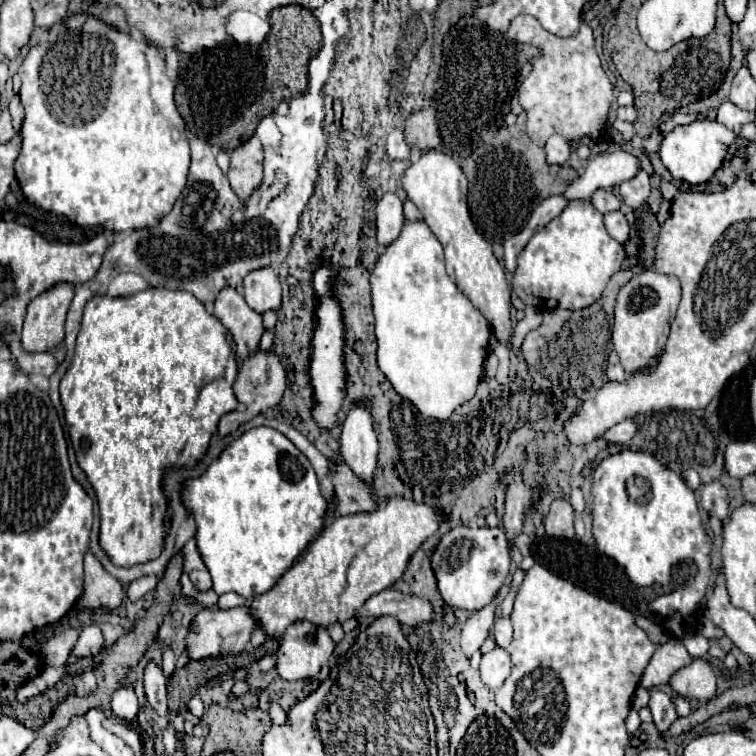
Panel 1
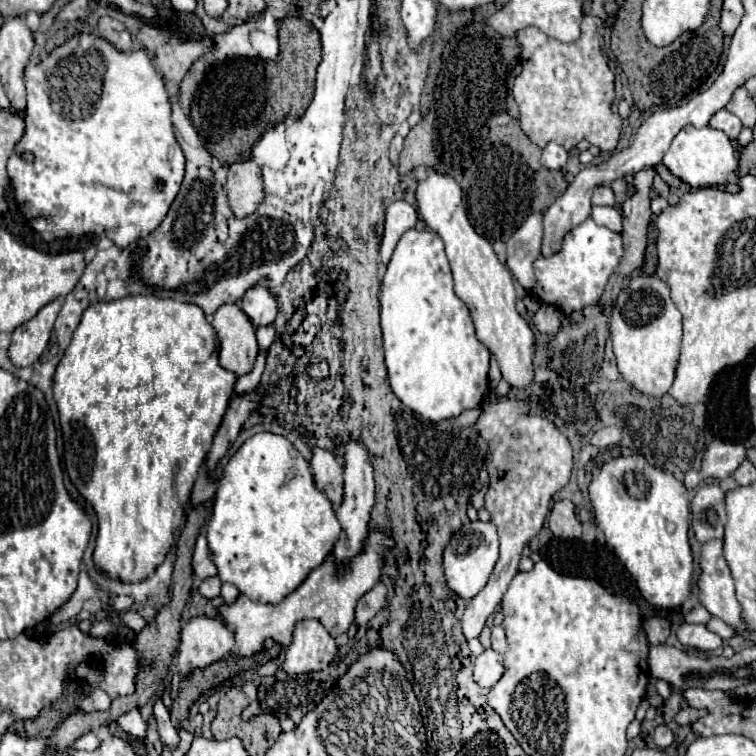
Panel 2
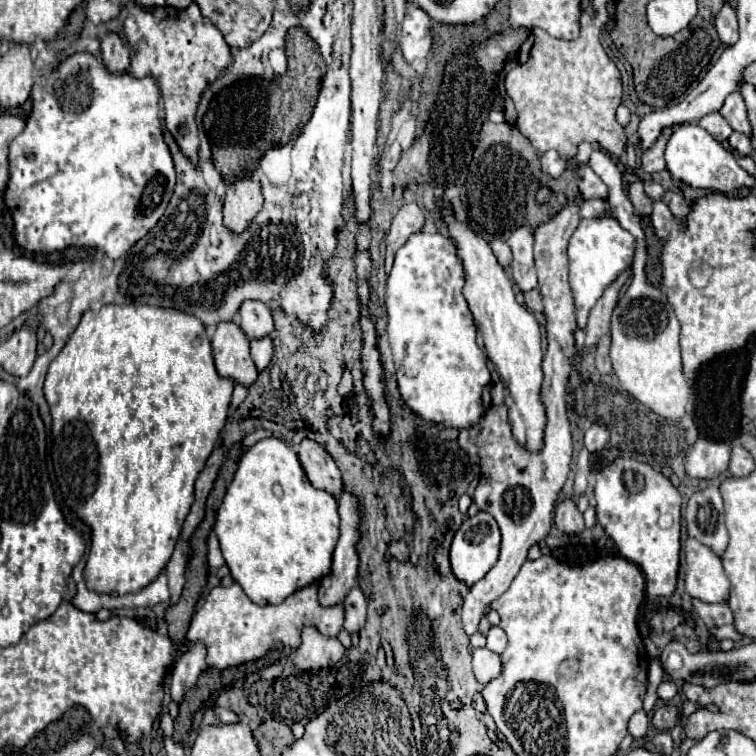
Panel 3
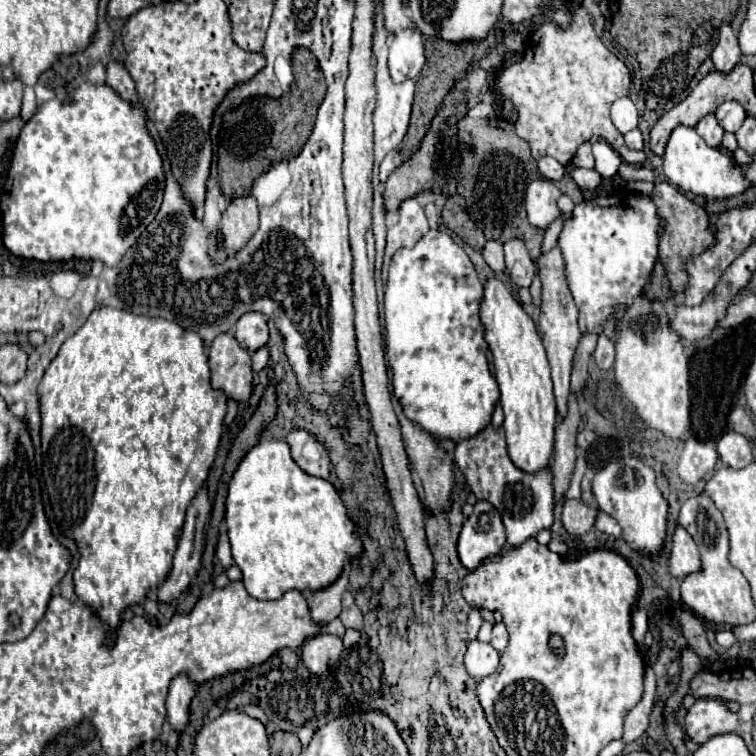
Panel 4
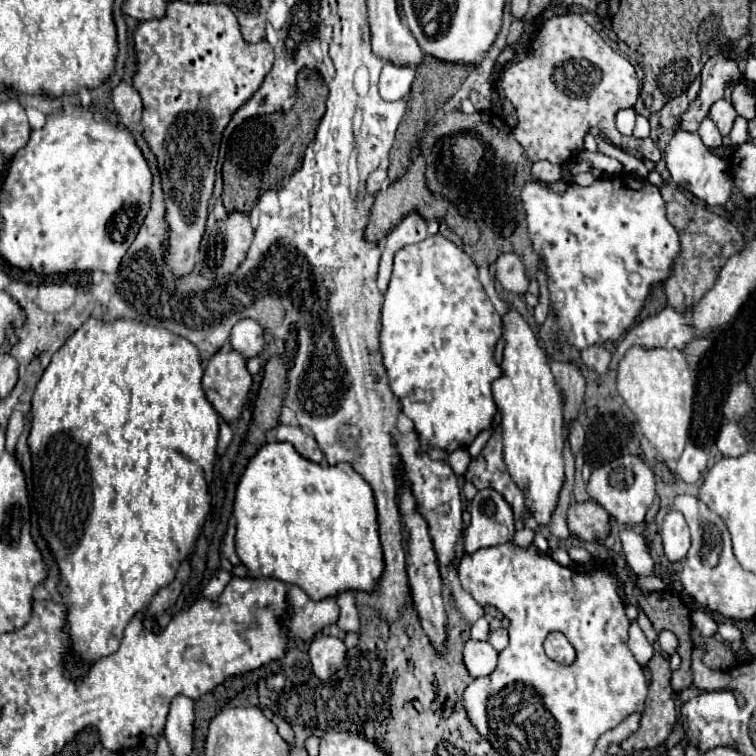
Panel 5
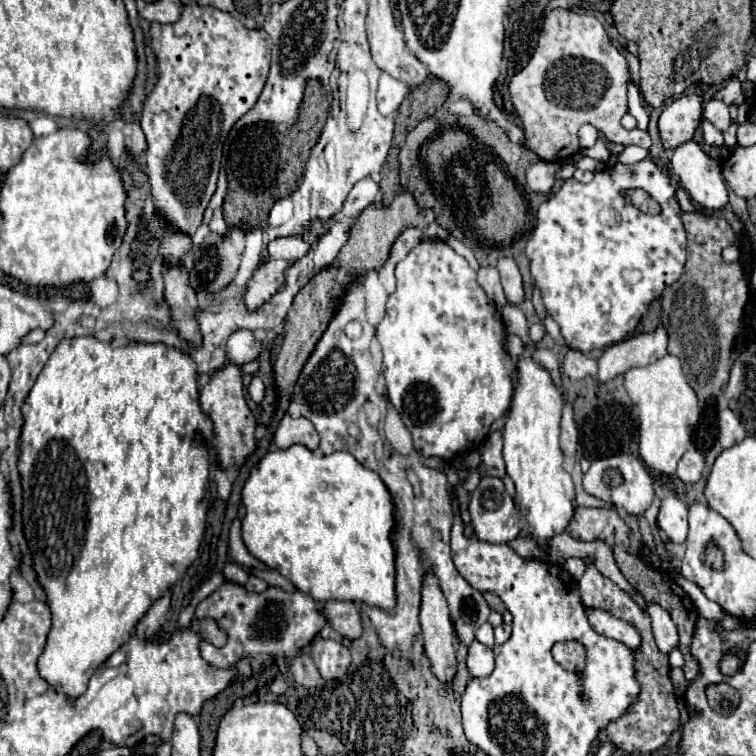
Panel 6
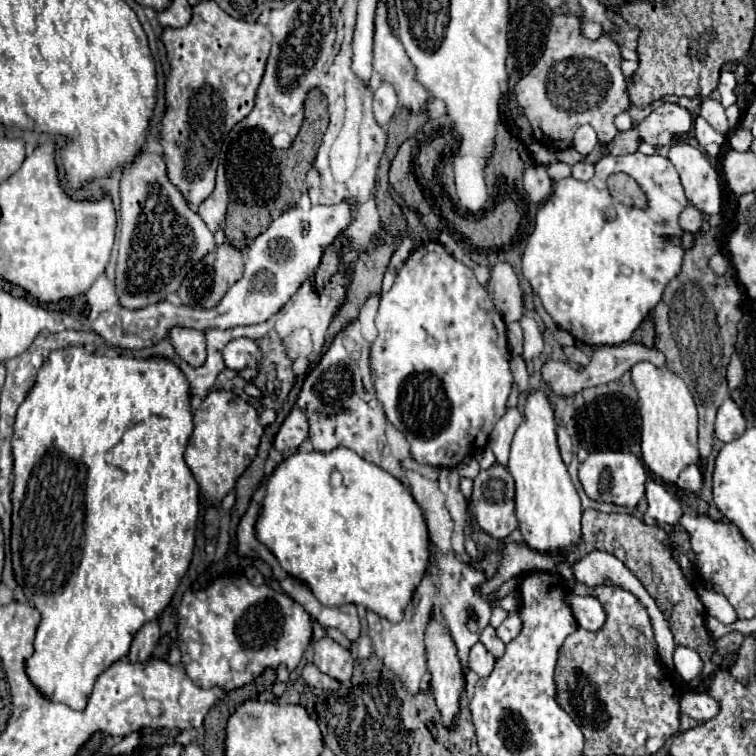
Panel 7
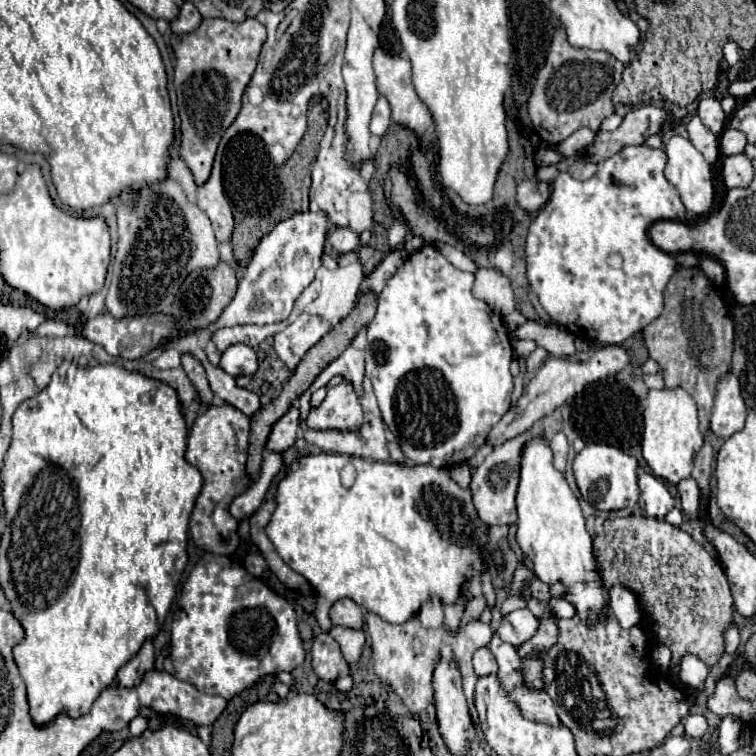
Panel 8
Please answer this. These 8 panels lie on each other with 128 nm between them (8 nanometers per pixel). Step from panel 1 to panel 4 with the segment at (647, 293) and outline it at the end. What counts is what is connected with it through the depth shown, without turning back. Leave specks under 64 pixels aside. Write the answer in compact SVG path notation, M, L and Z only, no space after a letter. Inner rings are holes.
M636 296L632 306L628 306L620 320L616 320L616 382L624 396L636 406L640 418L654 430L668 438L680 438L690 428L690 380L688 380L688 358L682 340L670 328L670 314L658 300L648 300Z

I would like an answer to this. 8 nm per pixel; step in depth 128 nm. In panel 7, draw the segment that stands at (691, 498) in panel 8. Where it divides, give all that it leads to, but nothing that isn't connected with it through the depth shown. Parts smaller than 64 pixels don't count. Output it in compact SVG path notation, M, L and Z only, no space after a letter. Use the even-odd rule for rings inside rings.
M690 464L688 468L684 468L678 476L678 482L676 482L680 488L684 490L690 490L690 492L698 492L700 486L702 486L702 472L700 472L700 466L698 464Z

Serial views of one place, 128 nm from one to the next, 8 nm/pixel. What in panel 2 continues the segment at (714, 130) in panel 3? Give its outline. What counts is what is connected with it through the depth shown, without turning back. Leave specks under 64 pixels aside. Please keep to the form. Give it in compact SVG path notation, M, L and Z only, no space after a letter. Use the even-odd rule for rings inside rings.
M722 108L720 112L716 112L716 114L712 116L710 126L726 132L726 134L730 136L730 140L734 140L734 138L740 134L740 130L742 130L740 118L738 118L738 116L732 116L732 112L728 112L726 108Z

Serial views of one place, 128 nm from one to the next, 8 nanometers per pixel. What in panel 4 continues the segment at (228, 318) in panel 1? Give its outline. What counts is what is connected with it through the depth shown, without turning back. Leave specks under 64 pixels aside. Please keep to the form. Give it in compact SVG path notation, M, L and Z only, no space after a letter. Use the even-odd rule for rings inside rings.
M230 332L216 336L208 348L208 360L212 388L222 390L228 398L236 398L238 402L248 400L254 378L250 368L250 352L244 350Z

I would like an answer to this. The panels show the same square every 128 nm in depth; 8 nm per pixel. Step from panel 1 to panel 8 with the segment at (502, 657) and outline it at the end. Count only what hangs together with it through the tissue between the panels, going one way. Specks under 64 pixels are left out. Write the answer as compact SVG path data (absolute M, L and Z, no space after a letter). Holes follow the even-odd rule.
M480 648L474 652L474 672L478 676L488 676L488 674L498 672L496 658L492 656L492 652L488 648Z

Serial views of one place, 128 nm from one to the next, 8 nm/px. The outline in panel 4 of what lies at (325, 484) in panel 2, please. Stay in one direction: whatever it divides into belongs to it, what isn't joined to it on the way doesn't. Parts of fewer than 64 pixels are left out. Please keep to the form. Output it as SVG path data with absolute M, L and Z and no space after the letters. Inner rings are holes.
M294 430L288 434L286 438L290 450L292 450L292 458L294 462L308 472L310 476L316 478L330 478L332 472L332 464L328 458L328 452L324 450L324 446L306 430Z

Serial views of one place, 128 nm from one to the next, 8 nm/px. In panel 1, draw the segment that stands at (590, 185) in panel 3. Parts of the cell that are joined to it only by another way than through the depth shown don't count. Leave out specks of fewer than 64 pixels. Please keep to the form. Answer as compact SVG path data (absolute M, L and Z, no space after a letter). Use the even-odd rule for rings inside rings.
M596 190L594 196L592 196L592 204L594 204L596 210L600 210L602 214L620 210L620 200L618 200L618 196L614 196L614 194L608 192L608 190Z

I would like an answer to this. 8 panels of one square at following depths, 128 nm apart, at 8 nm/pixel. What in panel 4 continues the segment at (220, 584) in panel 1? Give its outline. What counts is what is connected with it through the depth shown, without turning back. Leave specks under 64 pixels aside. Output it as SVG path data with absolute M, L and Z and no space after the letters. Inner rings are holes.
M270 440L270 442L260 442L256 444L240 462L240 466L236 468L230 484L228 484L228 516L224 516L224 520L228 518L228 540L230 540L230 548L232 548L232 558L236 562L236 566L240 568L242 572L242 582L248 590L248 594L256 600L278 600L280 596L284 596L284 592L290 592L290 590L320 590L320 588L326 588L328 584L332 584L338 574L350 564L350 556L352 554L360 554L362 552L362 542L358 538L358 530L356 526L352 524L352 520L346 516L346 508L340 500L340 494L338 490L328 482L328 480L322 480L322 478L310 478L306 472L302 472L298 468L298 464L292 460L290 456L290 448L286 442L278 442L278 440Z

